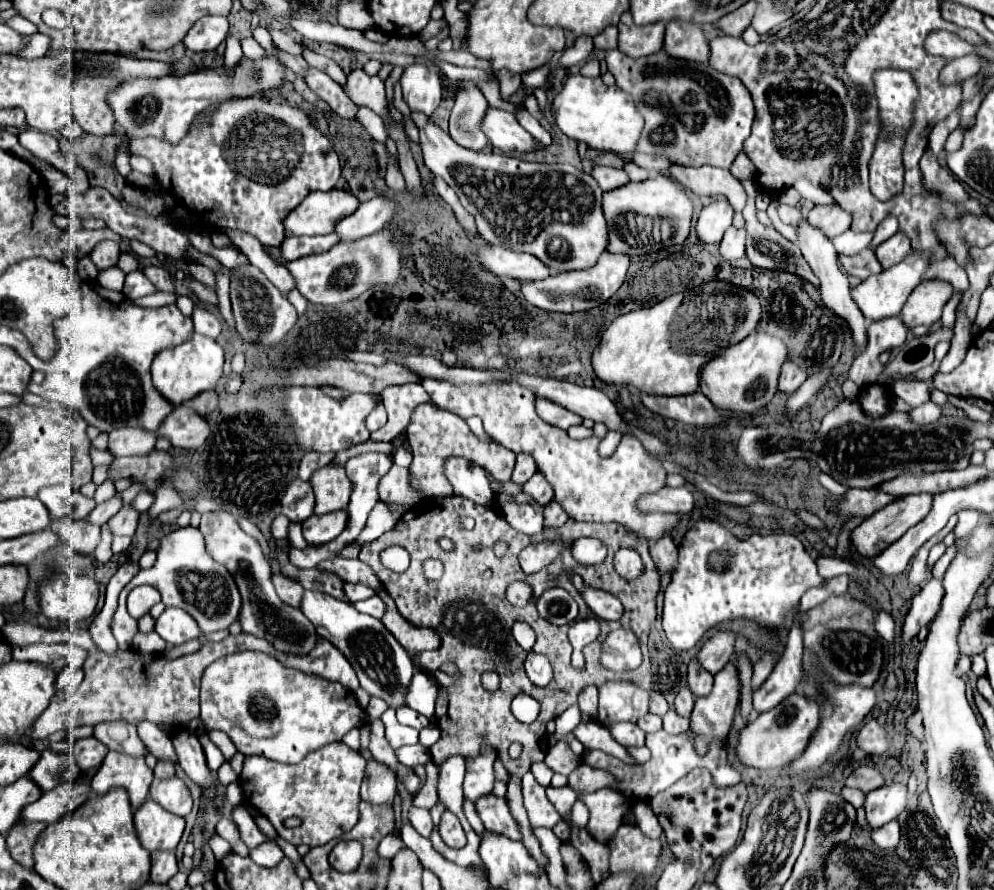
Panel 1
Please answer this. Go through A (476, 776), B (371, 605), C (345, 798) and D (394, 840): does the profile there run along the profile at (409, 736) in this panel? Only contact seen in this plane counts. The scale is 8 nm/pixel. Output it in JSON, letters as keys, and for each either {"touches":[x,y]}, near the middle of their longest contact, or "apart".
{"A":"apart","B":"apart","C":"apart","D":"apart"}

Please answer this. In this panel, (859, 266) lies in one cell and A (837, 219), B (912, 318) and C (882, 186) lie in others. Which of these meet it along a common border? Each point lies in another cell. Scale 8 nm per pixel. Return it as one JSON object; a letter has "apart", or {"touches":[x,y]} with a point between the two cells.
{"A":"apart","B":"apart","C":"apart"}

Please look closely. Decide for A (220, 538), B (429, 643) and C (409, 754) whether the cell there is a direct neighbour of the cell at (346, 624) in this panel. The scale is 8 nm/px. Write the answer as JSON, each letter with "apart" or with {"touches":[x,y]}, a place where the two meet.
{"A":{"touches":[309,620]},"B":{"touches":[395,638]},"C":"apart"}

